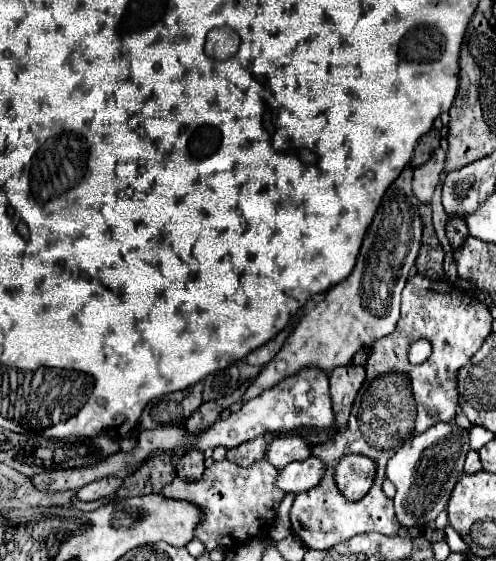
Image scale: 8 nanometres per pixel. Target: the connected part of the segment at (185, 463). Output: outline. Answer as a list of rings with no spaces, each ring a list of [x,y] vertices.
[[[186,451],[186,455],[176,465],[176,475],[184,481],[196,481],[204,473],[204,453],[202,451]]]

